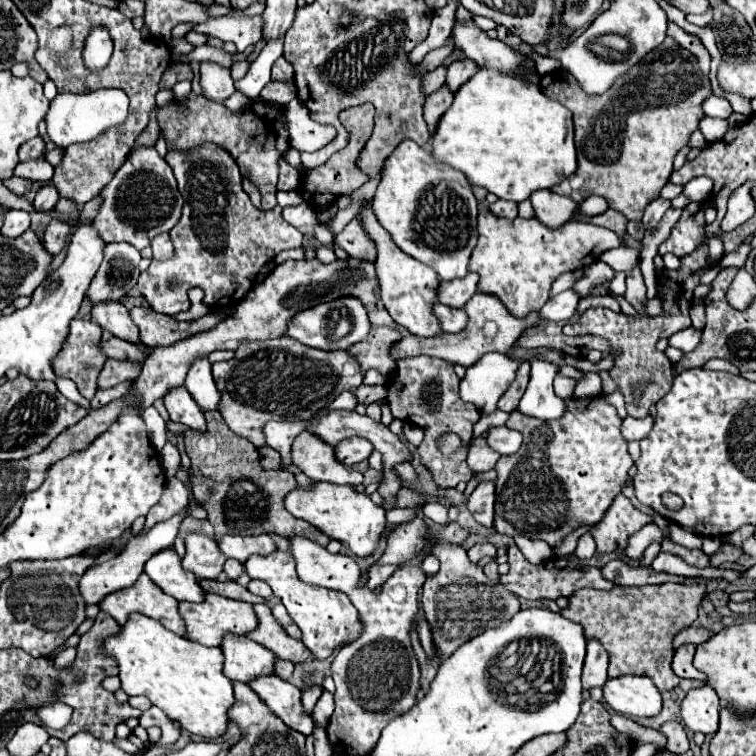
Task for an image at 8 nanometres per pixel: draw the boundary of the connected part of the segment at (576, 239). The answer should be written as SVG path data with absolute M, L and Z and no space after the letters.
M483 201L479 203L477 231L479 241L473 249L469 265L469 271L479 275L477 291L499 297L507 311L519 319L545 305L549 299L551 283L561 273L583 269L591 265L591 261L597 261L601 253L621 245L621 239L613 231L593 223L569 221L561 229L553 231L541 225L537 219L499 219Z

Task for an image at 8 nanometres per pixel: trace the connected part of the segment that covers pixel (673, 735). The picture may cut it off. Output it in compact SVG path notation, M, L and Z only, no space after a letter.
M667 721L659 733L663 733L669 741L669 747L671 747L671 753L675 755L681 755L689 749L689 741L687 741L687 735L685 735L685 729L681 723L675 723L675 721Z

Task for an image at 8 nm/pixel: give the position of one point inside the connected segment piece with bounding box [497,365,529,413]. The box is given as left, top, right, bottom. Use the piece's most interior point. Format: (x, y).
(510, 399)

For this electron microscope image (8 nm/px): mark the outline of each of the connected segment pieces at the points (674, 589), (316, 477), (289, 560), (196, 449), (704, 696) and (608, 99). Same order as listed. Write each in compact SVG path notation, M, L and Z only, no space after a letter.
M703 581L699 583L663 583L663 585L647 585L647 587L613 587L611 591L599 591L599 589L581 589L569 599L569 607L561 611L567 619L579 623L585 631L585 637L599 639L605 649L609 651L609 677L621 677L621 675L645 675L649 677L659 691L671 691L679 685L679 677L671 669L673 659L673 637L681 631L691 627L691 623L697 619L697 609L701 599L705 597L707 585Z
M303 431L293 441L293 463L313 481L327 481L335 485L359 485L363 475L335 461L333 447L319 437Z
M275 551L271 557L249 557L245 563L245 571L251 579L261 579L265 581L271 589L273 595L279 597L279 601L287 607L291 619L299 625L303 637L301 641L305 647L313 653L315 659L323 661L331 657L331 653L347 643L353 643L361 633L363 633L363 623L357 613L357 609L351 605L349 597L343 593L335 593L323 587L307 585L297 577L295 571L295 559L291 553Z
M205 413L207 433L185 431L183 425L169 423L171 433L185 435L185 451L191 459L189 483L195 499L203 501L209 513L209 523L215 529L215 541L223 535L281 535L281 537L307 537L327 547L327 535L319 533L307 521L295 519L283 505L289 491L297 487L295 475L287 469L265 471L259 465L257 449L245 439L235 435L219 413Z
M705 685L701 689L691 689L681 705L681 717L687 729L693 733L701 731L713 735L719 729L719 697Z
M665 37L665 41L651 53L647 53L629 75L617 77L609 91L601 95L589 95L581 89L577 79L565 71L557 69L547 73L539 81L543 93L561 105L567 105L573 113L575 123L575 145L577 145L577 171L555 185L551 191L559 191L559 195L567 195L573 201L581 203L589 195L601 195L607 199L609 207L621 211L629 221L641 221L645 207L659 197L659 191L669 181L673 171L675 155L687 145L689 135L699 129L699 121L705 117L701 105L713 93L709 79L701 73L697 57L683 49L673 37Z

